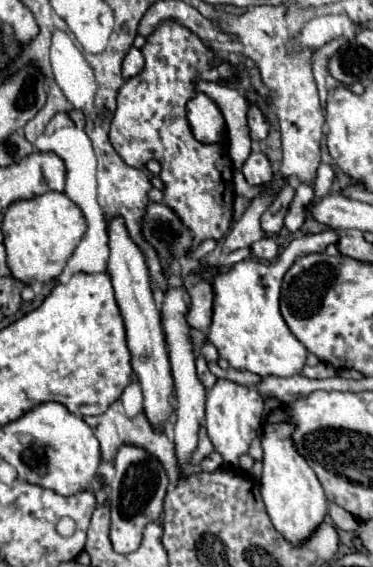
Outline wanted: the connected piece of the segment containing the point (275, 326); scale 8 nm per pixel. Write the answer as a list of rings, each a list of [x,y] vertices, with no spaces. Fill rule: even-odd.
[[[334,228],[322,230],[318,234],[304,234],[292,240],[280,258],[268,266],[254,260],[244,260],[228,274],[218,274],[214,278],[212,286],[216,296],[208,340],[218,348],[220,358],[224,358],[236,370],[248,370],[258,376],[294,376],[302,372],[308,352],[302,342],[296,340],[290,328],[286,328],[286,322],[278,312],[284,274],[298,256],[324,252],[326,246],[336,244],[342,234],[342,230]]]

